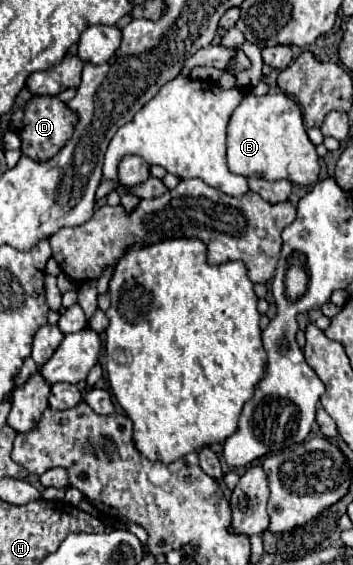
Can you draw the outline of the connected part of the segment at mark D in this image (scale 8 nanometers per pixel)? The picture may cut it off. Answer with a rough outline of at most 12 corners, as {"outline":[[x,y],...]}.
{"outline":[[33,96],[19,130],[23,156],[51,160],[77,114],[57,96]]}

